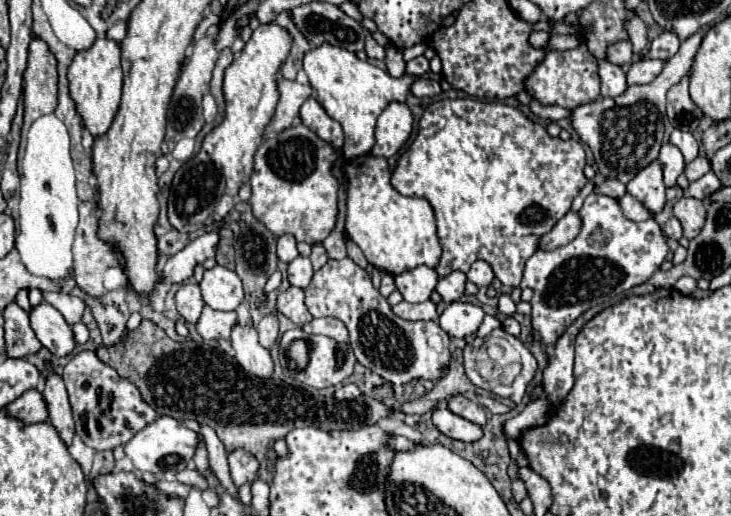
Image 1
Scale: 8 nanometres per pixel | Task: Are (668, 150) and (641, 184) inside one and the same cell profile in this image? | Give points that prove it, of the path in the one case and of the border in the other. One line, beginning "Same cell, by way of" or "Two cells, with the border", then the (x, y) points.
Two cells, with the border (657, 160), (658, 163), (660, 163), (661, 165), (663, 173), (663, 182), (667, 188)

